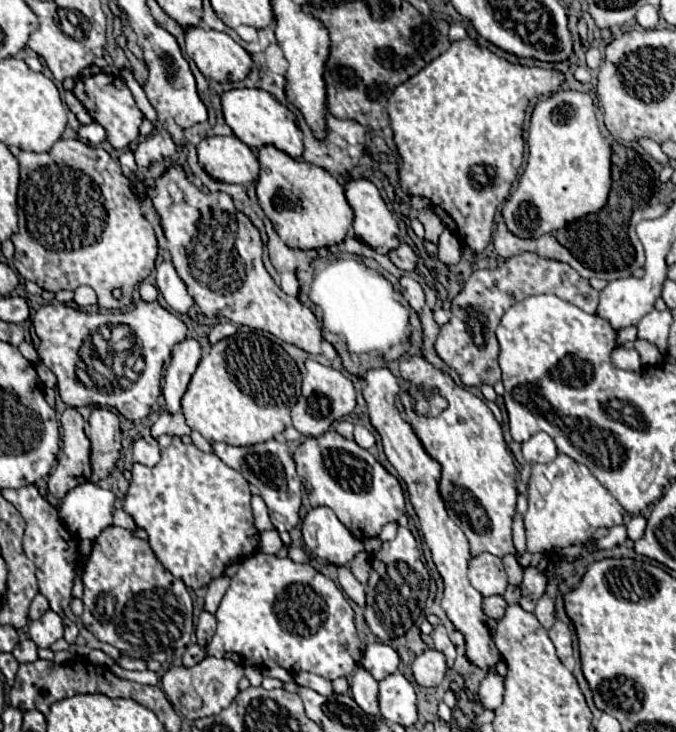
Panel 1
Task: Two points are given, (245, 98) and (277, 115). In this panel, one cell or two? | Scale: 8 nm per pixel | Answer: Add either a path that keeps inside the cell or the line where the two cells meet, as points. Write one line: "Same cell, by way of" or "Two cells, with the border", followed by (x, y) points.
Same cell, by way of (267, 118)

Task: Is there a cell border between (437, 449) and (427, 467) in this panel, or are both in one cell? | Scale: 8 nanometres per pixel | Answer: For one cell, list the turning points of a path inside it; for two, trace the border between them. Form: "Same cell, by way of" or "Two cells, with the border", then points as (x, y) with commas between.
Two cells, with the border (409, 422), (426, 453), (440, 464), (441, 477), (438, 481), (438, 491), (444, 503)

